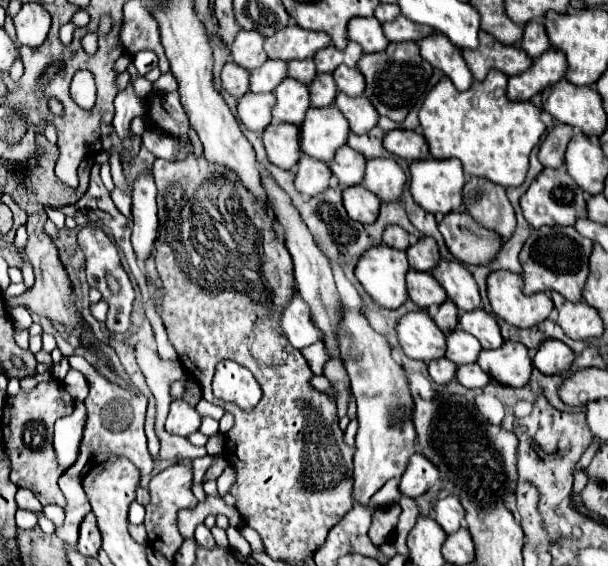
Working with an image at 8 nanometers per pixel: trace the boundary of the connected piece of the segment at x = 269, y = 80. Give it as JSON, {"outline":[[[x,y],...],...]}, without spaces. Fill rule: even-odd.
{"outline":[[[267,60],[251,72],[251,92],[273,92],[287,78],[287,62]]]}

